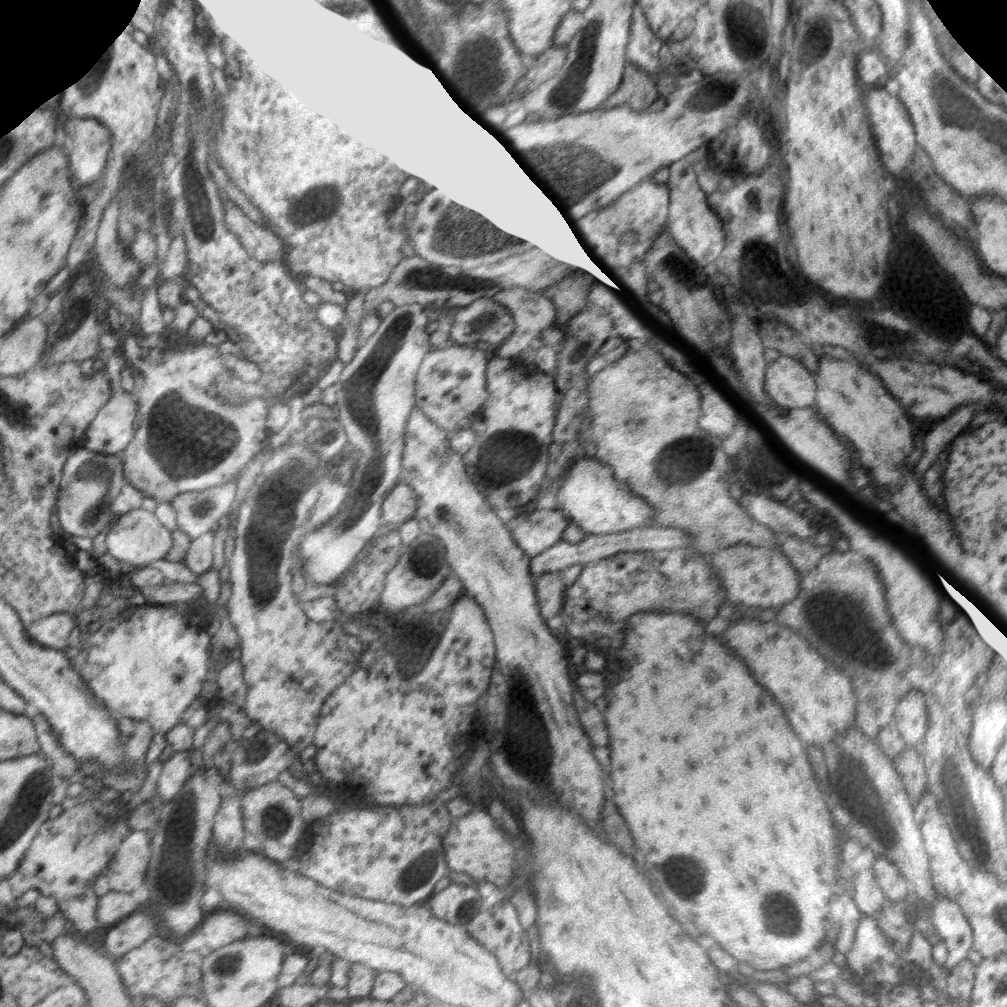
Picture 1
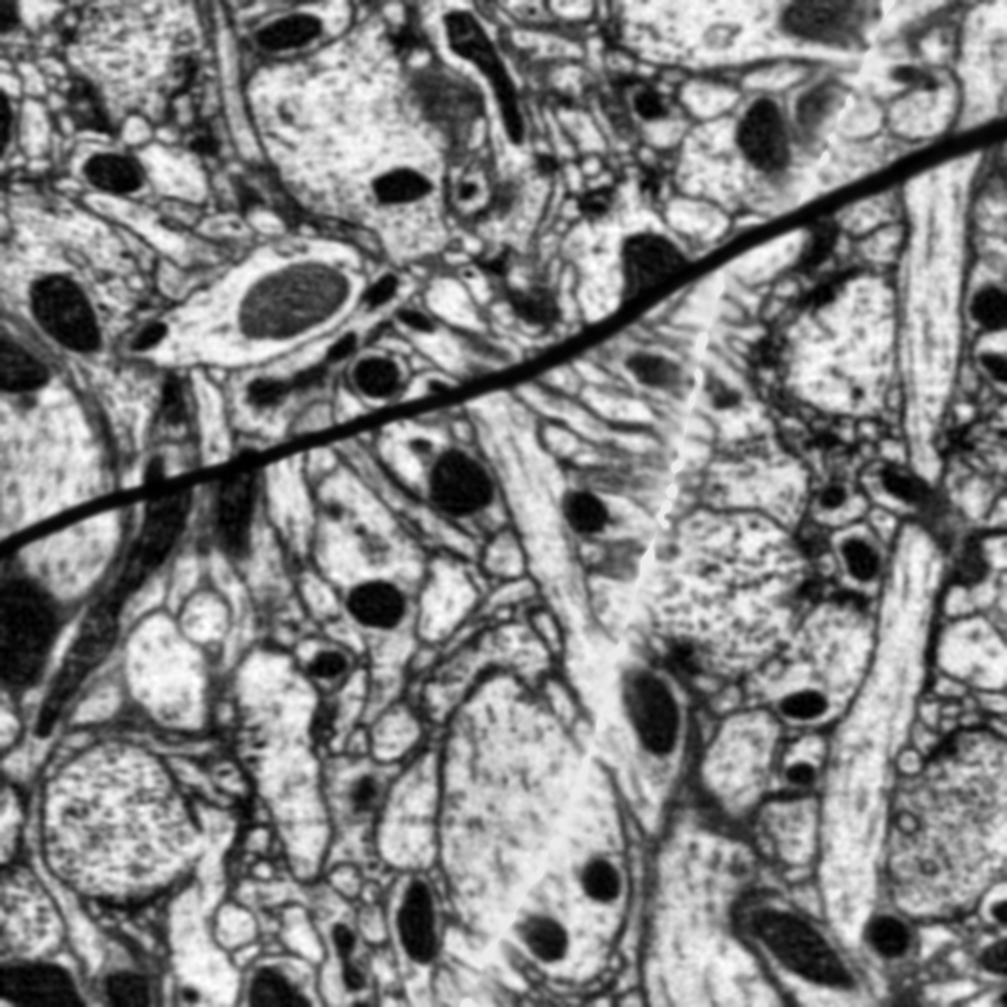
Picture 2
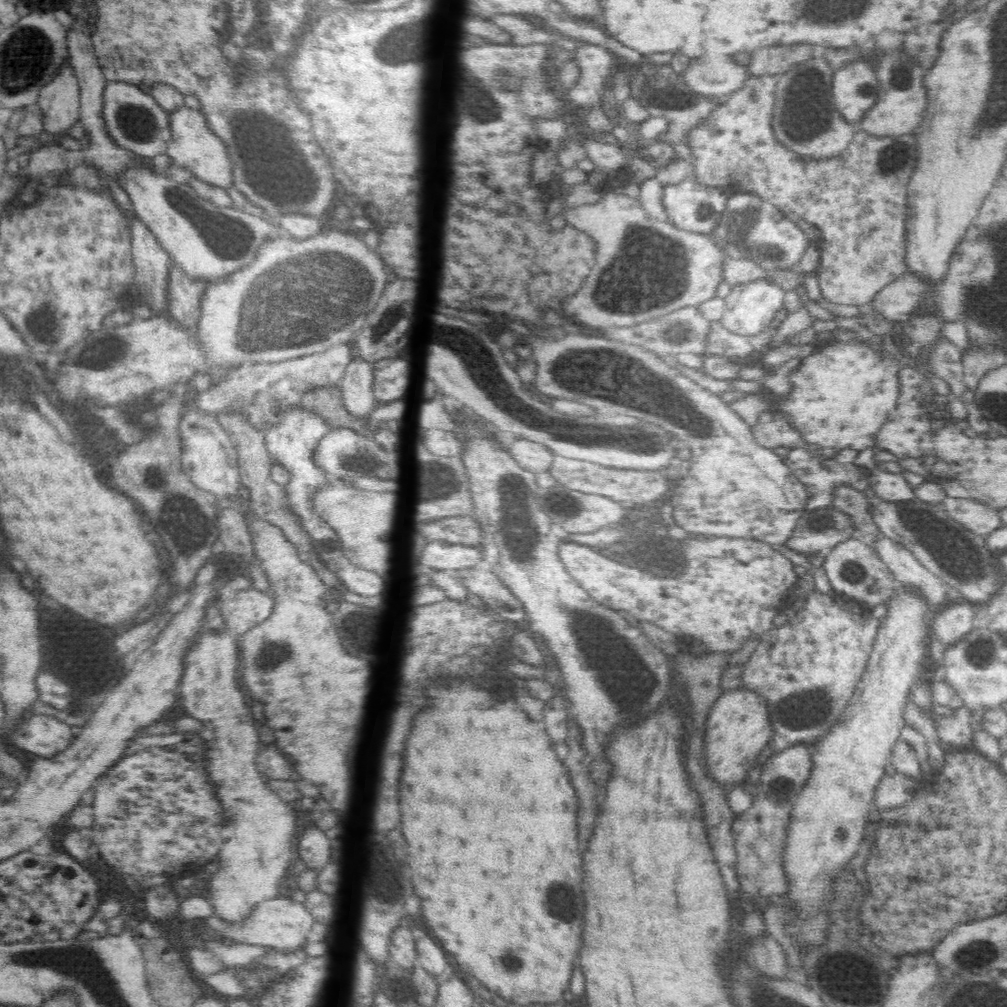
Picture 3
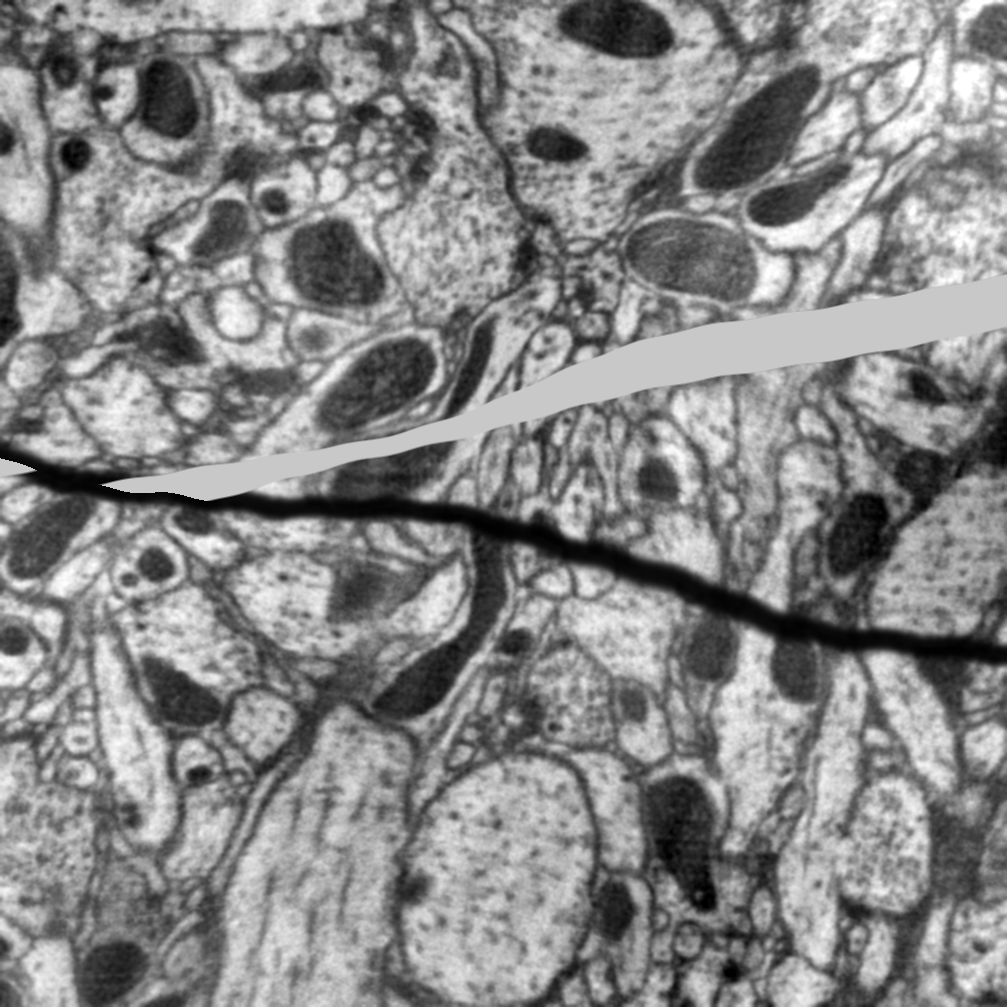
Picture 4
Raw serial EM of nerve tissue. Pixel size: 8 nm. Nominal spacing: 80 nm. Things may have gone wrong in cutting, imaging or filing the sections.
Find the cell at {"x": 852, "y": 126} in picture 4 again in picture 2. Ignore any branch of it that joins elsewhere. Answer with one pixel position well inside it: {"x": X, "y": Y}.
{"x": 176, "y": 174}

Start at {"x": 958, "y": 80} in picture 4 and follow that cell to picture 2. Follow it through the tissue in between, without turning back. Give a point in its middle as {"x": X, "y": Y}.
{"x": 36, "y": 117}

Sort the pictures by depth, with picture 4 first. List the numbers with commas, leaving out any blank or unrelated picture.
4, 3, 1, 2

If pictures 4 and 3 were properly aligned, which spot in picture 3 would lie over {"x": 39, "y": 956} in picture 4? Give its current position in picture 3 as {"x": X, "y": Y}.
{"x": 924, "y": 965}

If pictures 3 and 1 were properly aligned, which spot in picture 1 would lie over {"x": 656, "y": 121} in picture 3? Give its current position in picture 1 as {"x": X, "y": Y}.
{"x": 87, "y": 337}

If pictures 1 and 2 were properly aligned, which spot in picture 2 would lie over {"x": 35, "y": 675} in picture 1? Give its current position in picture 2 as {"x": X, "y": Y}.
{"x": 933, "y": 265}

